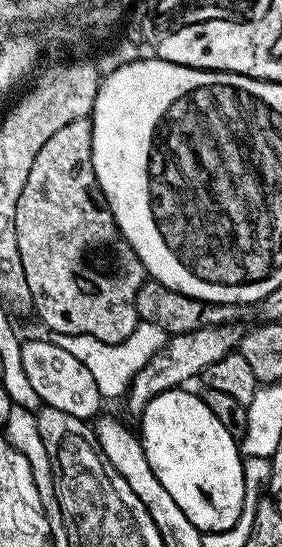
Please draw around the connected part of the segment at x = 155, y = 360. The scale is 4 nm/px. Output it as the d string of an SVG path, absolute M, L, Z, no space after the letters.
M233 322L212 324L203 330L191 330L187 334L170 336L168 342L153 355L151 362L147 362L147 366L143 366L143 370L139 370L139 374L135 374L135 378L129 384L123 403L129 407L133 418L140 417L151 398L170 392L172 388L188 385L188 380L192 376L200 377L205 368L211 366L211 362L219 362L219 358L227 358L227 354L234 352L243 335L242 329L237 328L240 327Z

